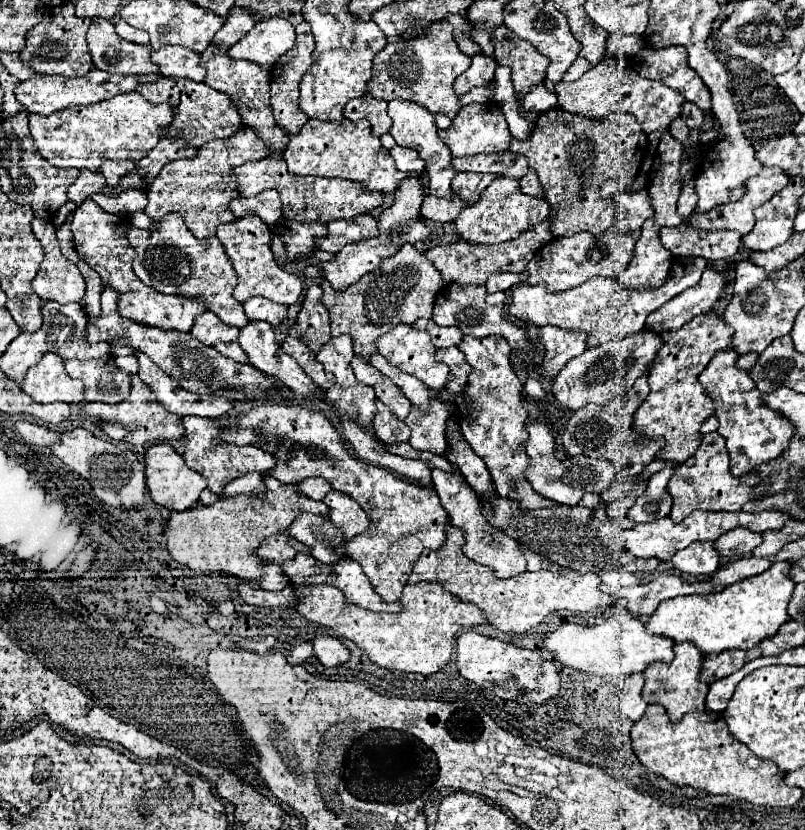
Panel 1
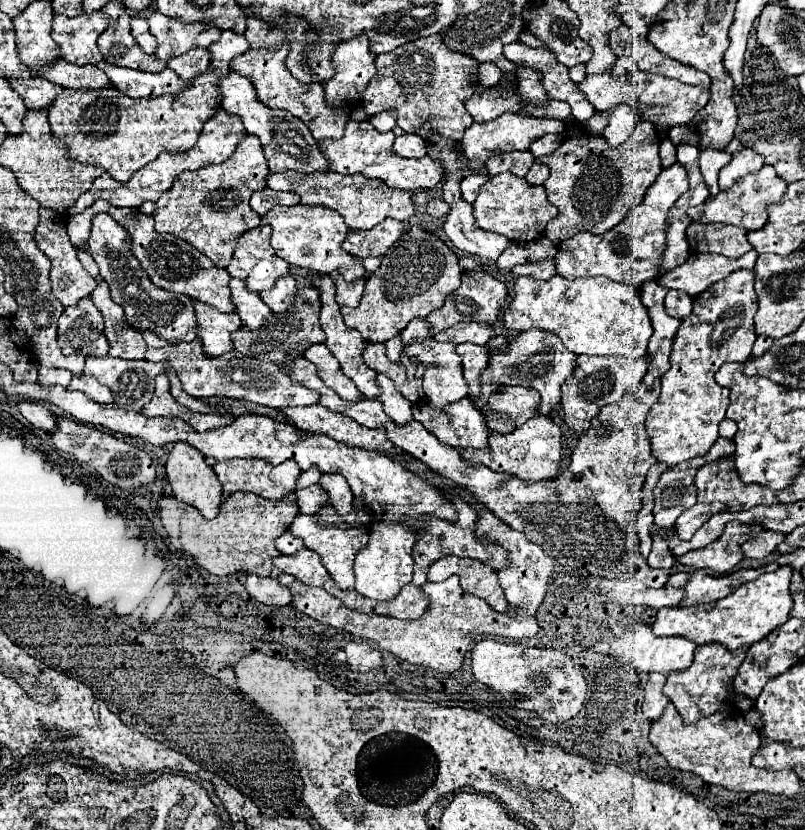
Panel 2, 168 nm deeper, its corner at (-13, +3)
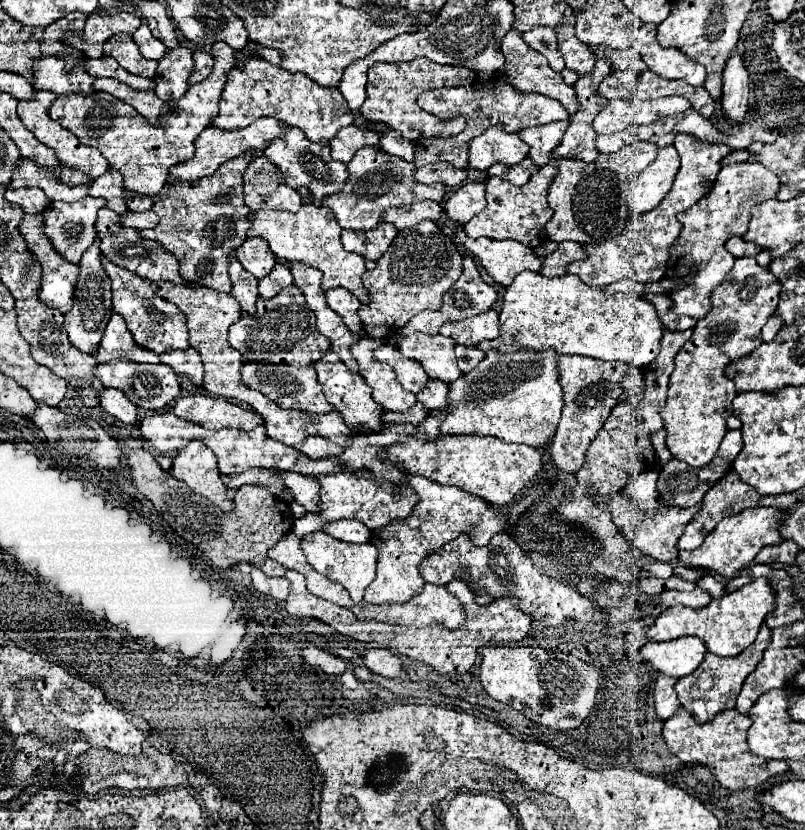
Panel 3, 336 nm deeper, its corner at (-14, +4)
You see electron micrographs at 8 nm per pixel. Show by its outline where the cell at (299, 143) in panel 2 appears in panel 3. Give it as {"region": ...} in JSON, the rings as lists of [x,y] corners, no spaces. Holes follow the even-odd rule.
{"region":[[[287,128],[287,132],[283,132],[283,136],[279,136],[279,140],[271,140],[271,144],[263,150],[263,156],[281,170],[287,186],[309,188],[311,196],[313,196],[313,204],[321,204],[323,196],[339,192],[349,176],[347,166],[343,162],[337,162],[331,158],[329,146],[309,142],[303,136],[303,132],[299,132],[297,128]]]}

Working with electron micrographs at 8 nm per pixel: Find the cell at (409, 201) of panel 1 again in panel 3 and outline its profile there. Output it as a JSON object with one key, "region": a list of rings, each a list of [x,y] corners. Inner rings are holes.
{"region":[[[331,288],[331,292],[327,292],[327,304],[331,310],[335,310],[343,320],[345,324],[349,326],[351,332],[363,336],[363,328],[359,324],[359,316],[357,316],[357,310],[359,310],[359,300],[355,300],[355,296],[351,296],[345,288]]]}

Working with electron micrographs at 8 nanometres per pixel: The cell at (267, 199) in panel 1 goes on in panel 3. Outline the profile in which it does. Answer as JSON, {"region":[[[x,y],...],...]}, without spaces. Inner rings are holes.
{"region":[[[257,156],[243,174],[245,182],[245,204],[251,210],[289,210],[299,212],[301,198],[299,194],[289,188],[283,180],[283,174],[275,164],[269,160],[263,160],[263,156]]]}

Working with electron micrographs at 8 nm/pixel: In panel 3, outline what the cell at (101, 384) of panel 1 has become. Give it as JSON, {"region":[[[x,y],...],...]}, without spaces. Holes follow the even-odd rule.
{"region":[[[111,360],[107,364],[97,364],[95,376],[103,382],[105,388],[121,390],[131,400],[131,404],[143,410],[161,410],[163,406],[173,402],[181,392],[179,376],[167,364],[137,364],[129,360]]]}

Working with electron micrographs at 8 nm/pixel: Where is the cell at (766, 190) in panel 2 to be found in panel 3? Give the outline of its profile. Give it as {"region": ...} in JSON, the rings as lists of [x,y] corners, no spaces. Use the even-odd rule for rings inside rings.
{"region":[[[759,162],[729,164],[719,170],[713,190],[707,196],[703,196],[699,202],[695,202],[689,210],[679,214],[679,222],[683,224],[683,230],[671,248],[671,258],[669,258],[665,276],[681,278],[693,266],[697,268],[697,276],[691,282],[691,286],[679,286],[671,290],[669,296],[673,298],[675,314],[701,318],[711,310],[709,294],[719,282],[723,282],[723,278],[727,276],[727,272],[733,268],[733,262],[735,262],[735,258],[725,250],[725,240],[731,238],[733,234],[743,236],[749,228],[751,208],[755,204],[761,204],[763,200],[775,198],[779,192],[779,186],[781,186],[779,178]]]}

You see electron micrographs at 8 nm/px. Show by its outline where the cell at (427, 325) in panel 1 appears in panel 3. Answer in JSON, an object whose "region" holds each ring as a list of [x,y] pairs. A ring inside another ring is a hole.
{"region":[[[495,310],[483,312],[479,316],[471,316],[461,322],[447,322],[439,330],[439,334],[453,338],[455,344],[475,346],[481,340],[491,340],[499,334],[499,314]]]}

